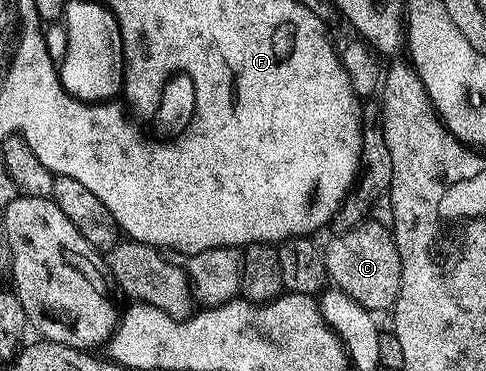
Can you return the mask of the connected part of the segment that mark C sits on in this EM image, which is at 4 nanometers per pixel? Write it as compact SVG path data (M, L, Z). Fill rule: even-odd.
M368 220L359 226L354 226L353 229L345 232L342 236L335 236L332 239L332 242L325 246L323 255L327 265L328 279L367 311L390 311L395 305L401 288L401 256L397 252L394 233L388 227L386 230L381 223Z

